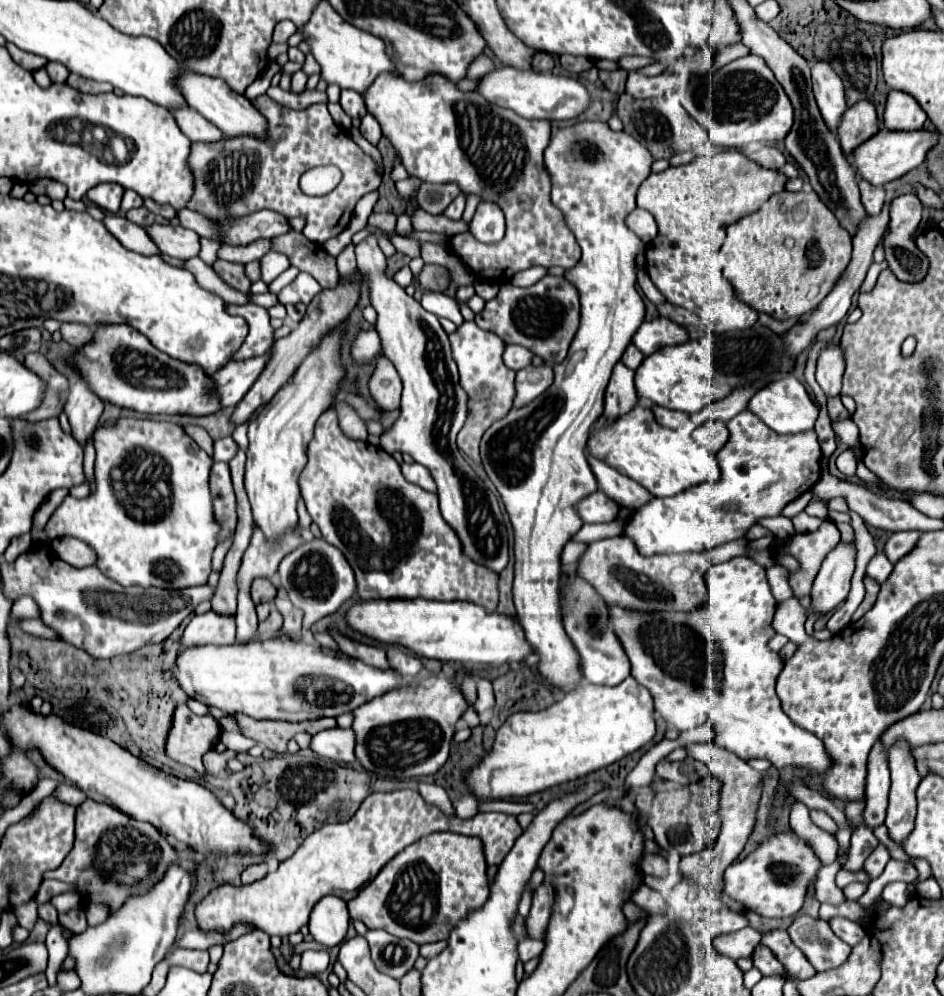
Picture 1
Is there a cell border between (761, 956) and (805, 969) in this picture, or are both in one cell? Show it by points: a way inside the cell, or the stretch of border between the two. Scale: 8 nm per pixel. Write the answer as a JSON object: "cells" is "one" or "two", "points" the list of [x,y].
{"cells":"two","points":[[761,942],[772,950],[772,953],[786,966],[786,969],[790,970],[790,973],[793,973],[796,981]]}

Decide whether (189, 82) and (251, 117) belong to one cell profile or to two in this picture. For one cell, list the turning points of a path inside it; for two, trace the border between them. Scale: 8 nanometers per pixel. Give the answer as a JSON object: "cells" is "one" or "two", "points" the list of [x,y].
{"cells":"one","points":[[239,118]]}

